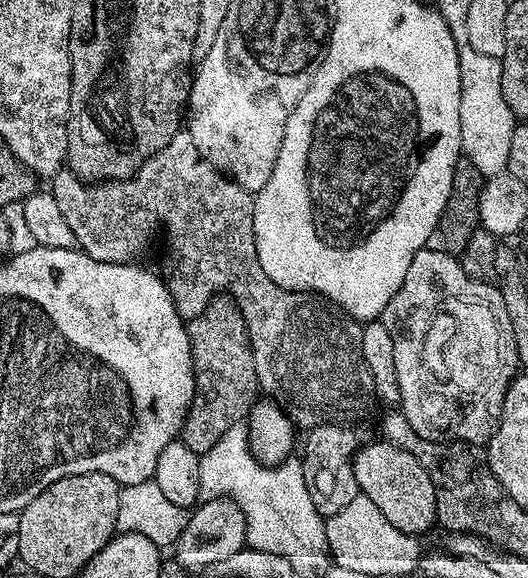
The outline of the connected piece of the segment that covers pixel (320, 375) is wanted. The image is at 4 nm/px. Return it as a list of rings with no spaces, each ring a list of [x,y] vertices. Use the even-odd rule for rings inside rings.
[[[186,130],[176,132],[162,150],[155,152],[138,169],[133,179],[89,182],[75,176],[72,169],[65,166],[50,177],[50,184],[54,202],[58,202],[58,210],[62,210],[62,218],[66,218],[66,226],[70,226],[79,251],[98,262],[123,264],[131,261],[135,257],[132,255],[143,246],[152,224],[161,220],[172,247],[172,273],[167,273],[166,283],[178,314],[186,322],[198,318],[220,293],[235,300],[248,331],[259,391],[281,405],[297,429],[311,430],[317,424],[347,425],[356,422],[352,420],[362,419],[371,410],[374,389],[360,345],[361,321],[349,316],[333,300],[317,296],[315,292],[291,292],[270,282],[256,257],[253,193],[242,190],[242,186],[229,180],[223,172],[211,168],[198,154],[198,146],[194,146],[194,138],[190,138]]]

